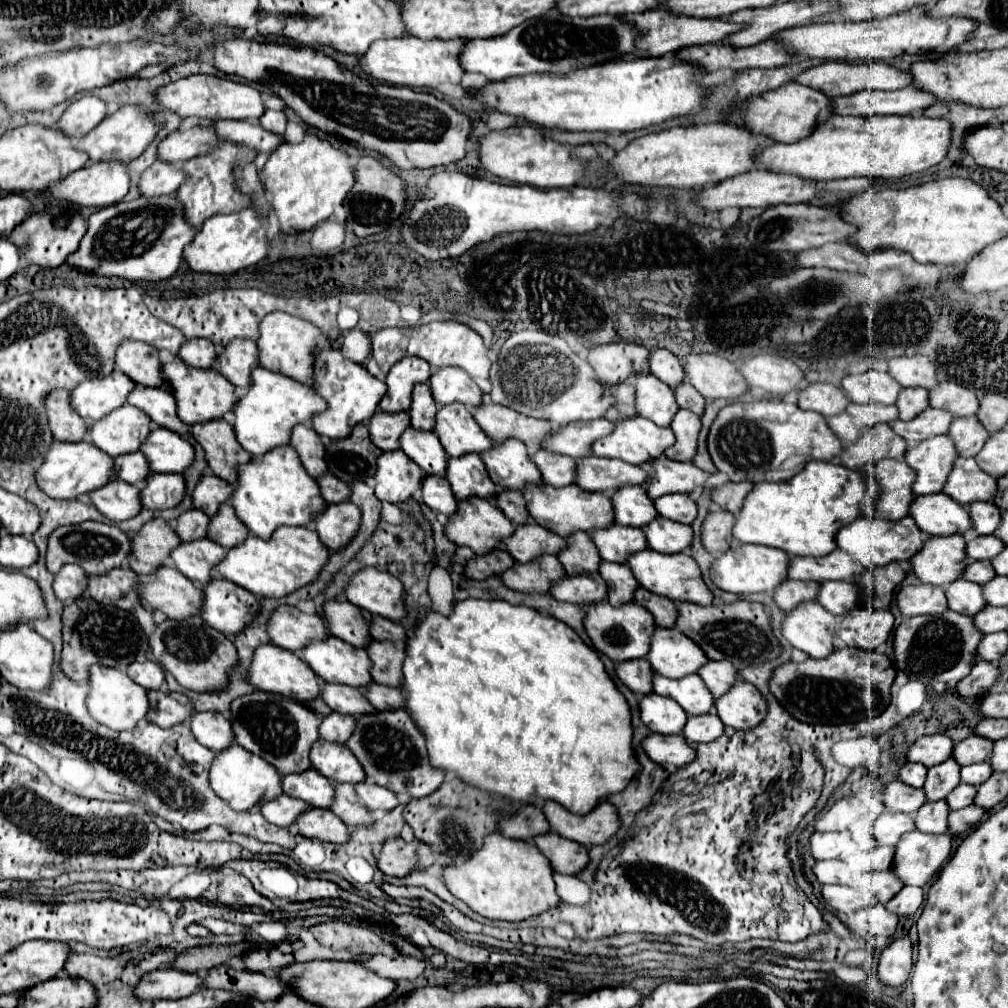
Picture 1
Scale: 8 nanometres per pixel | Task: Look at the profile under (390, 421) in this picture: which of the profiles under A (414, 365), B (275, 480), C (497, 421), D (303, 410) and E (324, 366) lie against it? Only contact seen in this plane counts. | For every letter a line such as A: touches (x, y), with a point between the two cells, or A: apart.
A: touches (393, 413)
B: apart
C: apart
D: apart
E: touches (372, 417)

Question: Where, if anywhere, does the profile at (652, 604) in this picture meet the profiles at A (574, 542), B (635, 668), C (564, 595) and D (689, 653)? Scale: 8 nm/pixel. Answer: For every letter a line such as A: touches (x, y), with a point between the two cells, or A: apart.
A: apart
B: apart
C: apart
D: touches (665, 627)

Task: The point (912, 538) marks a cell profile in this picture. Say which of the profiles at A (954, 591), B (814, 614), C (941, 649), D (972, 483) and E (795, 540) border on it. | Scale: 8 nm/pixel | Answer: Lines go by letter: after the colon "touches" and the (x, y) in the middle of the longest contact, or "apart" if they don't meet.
A: apart
B: apart
C: apart
D: apart
E: touches (843, 527)

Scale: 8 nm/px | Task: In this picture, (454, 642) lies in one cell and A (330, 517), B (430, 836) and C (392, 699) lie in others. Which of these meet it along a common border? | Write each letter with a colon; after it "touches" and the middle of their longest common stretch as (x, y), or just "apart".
A: apart
B: touches (483, 790)
C: touches (404, 697)

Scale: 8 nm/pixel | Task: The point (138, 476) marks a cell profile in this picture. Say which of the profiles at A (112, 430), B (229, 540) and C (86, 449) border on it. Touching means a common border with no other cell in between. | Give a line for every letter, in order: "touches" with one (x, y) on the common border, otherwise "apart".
A: touches (127, 453)
B: apart
C: touches (114, 469)

